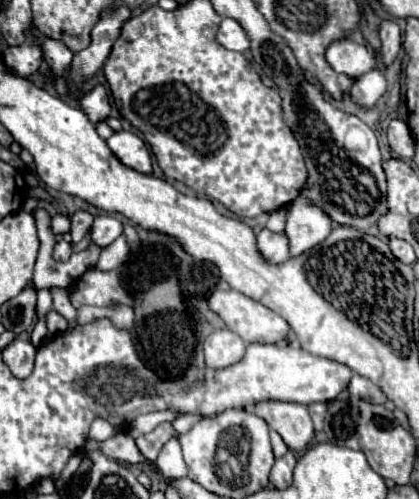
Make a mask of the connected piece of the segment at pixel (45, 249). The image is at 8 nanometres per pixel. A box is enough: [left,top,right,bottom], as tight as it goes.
[34,209,98,289]

